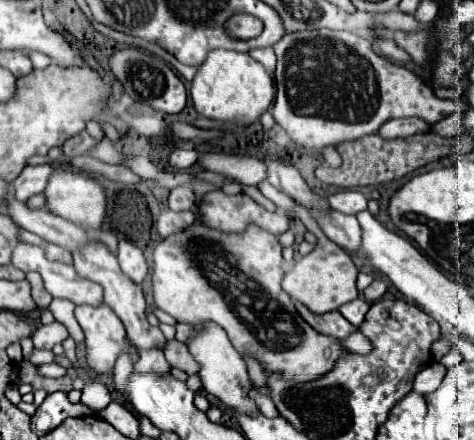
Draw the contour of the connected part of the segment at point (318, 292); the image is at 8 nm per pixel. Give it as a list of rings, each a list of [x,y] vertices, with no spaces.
[[[308,209],[307,218],[299,219],[306,226],[307,230],[318,237],[318,246],[315,246],[308,255],[304,255],[300,261],[296,261],[292,269],[286,271],[286,275],[282,279],[282,289],[294,301],[304,303],[314,313],[336,311],[340,305],[356,299],[356,295],[358,295],[358,289],[356,289],[358,269],[354,267],[354,263],[350,261],[350,255],[342,247],[334,245],[332,241],[320,233],[320,229],[312,217],[310,217]]]

